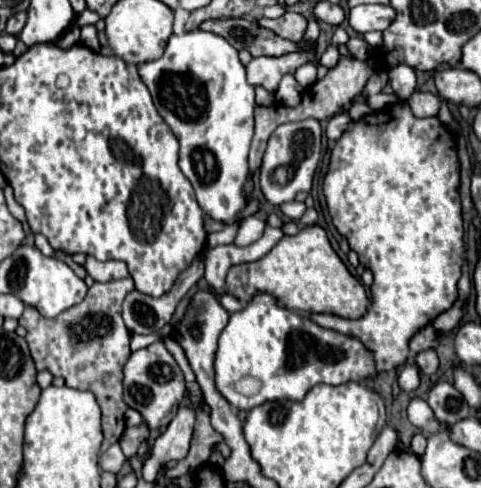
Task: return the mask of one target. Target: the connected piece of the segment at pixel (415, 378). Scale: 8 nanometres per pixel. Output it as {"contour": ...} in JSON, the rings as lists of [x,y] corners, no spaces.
{"contour":[[[404,365],[400,375],[398,375],[398,385],[402,391],[414,391],[420,385],[420,371],[418,367]]]}

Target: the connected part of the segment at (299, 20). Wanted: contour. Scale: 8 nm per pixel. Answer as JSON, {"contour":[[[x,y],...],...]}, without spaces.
{"contour":[[[284,13],[278,19],[266,19],[260,17],[258,19],[260,27],[276,31],[276,35],[280,35],[282,39],[292,39],[292,41],[300,41],[304,29],[306,29],[306,21],[300,13]]]}

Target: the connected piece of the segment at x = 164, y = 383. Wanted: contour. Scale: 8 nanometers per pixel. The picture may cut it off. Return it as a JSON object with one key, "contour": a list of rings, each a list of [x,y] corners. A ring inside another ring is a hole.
{"contour":[[[152,343],[144,349],[134,351],[124,365],[124,403],[136,409],[150,429],[160,429],[172,421],[184,397],[184,391],[184,375],[162,343]]]}

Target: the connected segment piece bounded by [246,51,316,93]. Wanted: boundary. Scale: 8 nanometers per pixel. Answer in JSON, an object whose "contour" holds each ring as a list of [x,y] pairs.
{"contour":[[[292,51],[282,57],[254,57],[246,65],[248,83],[254,87],[260,85],[274,93],[282,75],[294,73],[300,65],[314,61],[314,57],[316,57],[314,51]]]}

